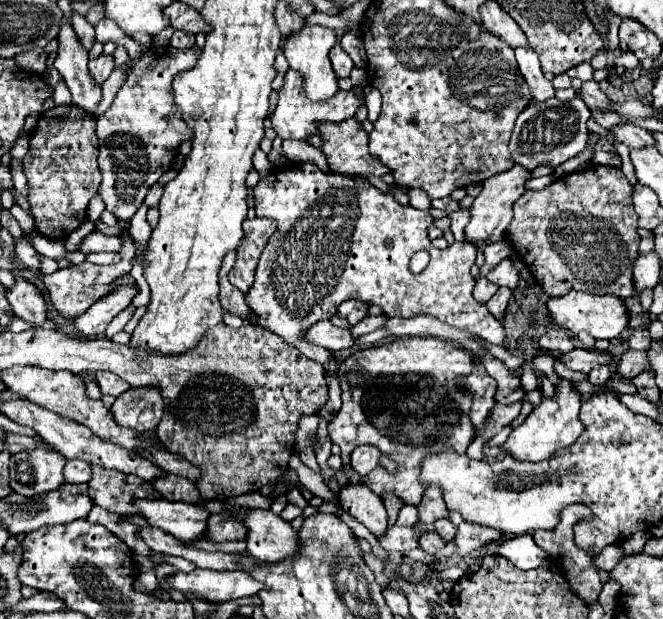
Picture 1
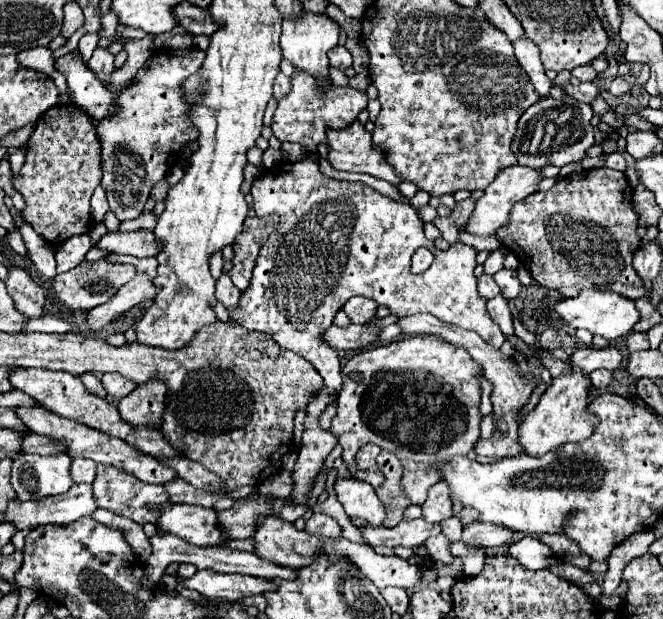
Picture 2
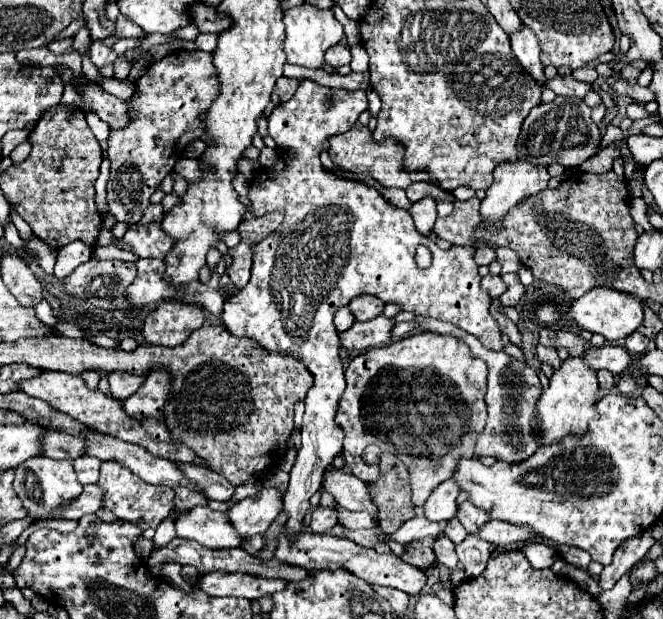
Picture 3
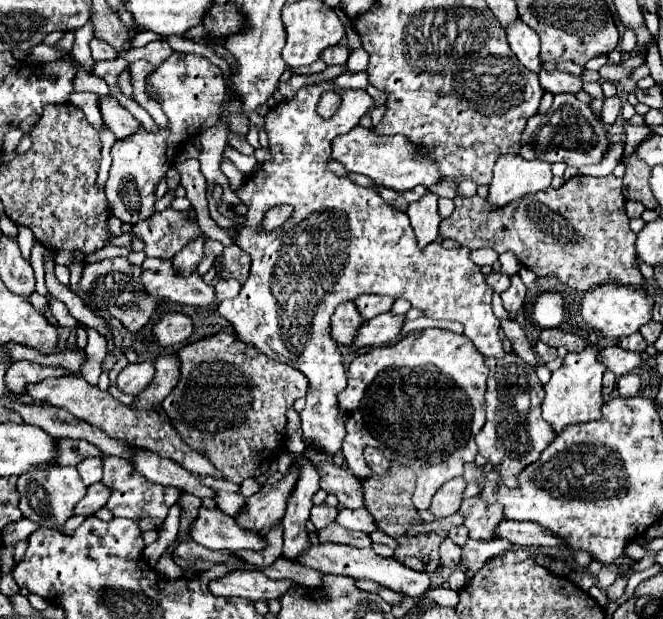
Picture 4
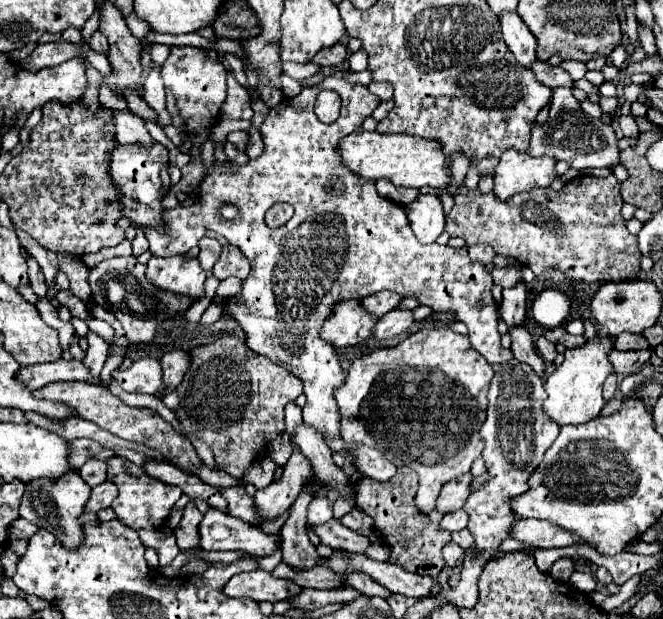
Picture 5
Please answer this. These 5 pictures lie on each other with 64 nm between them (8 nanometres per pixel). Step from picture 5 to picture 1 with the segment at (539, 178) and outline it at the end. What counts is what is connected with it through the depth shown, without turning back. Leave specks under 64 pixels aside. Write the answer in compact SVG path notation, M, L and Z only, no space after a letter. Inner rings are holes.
M514 164L510 170L504 170L500 174L494 174L490 176L488 180L484 180L482 184L482 192L474 198L472 206L470 206L470 214L472 214L472 220L470 224L466 226L464 234L466 234L466 242L468 244L478 244L478 242L486 242L486 244L494 244L494 242L500 242L504 236L506 236L506 228L508 224L512 222L512 206L514 202L522 196L522 192L526 190L524 188L524 182L530 178L528 170Z

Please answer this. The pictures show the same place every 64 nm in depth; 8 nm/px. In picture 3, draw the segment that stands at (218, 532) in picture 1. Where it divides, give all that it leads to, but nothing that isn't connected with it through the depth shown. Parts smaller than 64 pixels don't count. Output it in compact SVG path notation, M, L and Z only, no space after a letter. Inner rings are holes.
M274 488L260 490L258 494L236 502L228 510L228 520L236 528L236 532L240 532L240 536L244 538L264 534L272 524L272 520L282 510L282 496L284 494Z

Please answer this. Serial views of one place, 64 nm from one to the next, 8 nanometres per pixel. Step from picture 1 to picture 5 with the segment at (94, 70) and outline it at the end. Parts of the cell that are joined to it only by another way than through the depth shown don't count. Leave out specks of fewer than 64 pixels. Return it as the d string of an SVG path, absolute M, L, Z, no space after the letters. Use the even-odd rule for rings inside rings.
M94 32L94 36L90 38L90 48L94 50L94 52L100 52L100 54L108 54L108 40L106 40L106 36L104 34L100 34L100 32Z

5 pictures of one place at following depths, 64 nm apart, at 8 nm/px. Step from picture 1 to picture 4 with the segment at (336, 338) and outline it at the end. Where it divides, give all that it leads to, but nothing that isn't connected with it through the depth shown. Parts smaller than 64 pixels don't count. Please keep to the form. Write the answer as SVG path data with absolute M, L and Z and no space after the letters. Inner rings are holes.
M390 312L380 314L380 316L364 322L356 330L352 346L366 348L366 346L384 346L388 342L394 342L398 338L402 324L404 324L404 316L394 316Z

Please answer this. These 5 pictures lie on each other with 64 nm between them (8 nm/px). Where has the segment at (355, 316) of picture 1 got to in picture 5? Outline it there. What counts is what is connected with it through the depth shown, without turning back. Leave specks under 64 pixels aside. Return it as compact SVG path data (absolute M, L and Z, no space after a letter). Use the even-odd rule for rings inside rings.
M378 292L378 294L372 294L372 296L366 296L364 300L360 300L364 304L364 308L372 314L372 316L382 316L390 310L394 310L400 302L400 294L396 292Z

